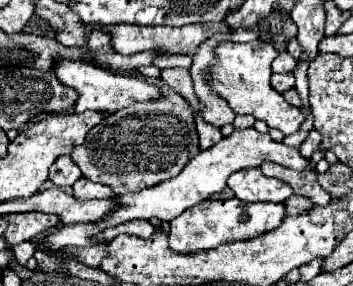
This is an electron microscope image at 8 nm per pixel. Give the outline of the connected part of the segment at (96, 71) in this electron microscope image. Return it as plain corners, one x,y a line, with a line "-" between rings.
58,60
56,62
56,72
54,72
60,82
66,82
66,86
74,88
78,92
78,100
74,104
74,112
86,112
86,110
94,110
94,112
106,112
112,114
116,110
128,108
136,102
142,100
158,100
162,98
162,90
160,86
148,82
148,80
140,80
134,76
122,76
122,74
112,74
110,70
92,66
88,62
72,62
72,60

